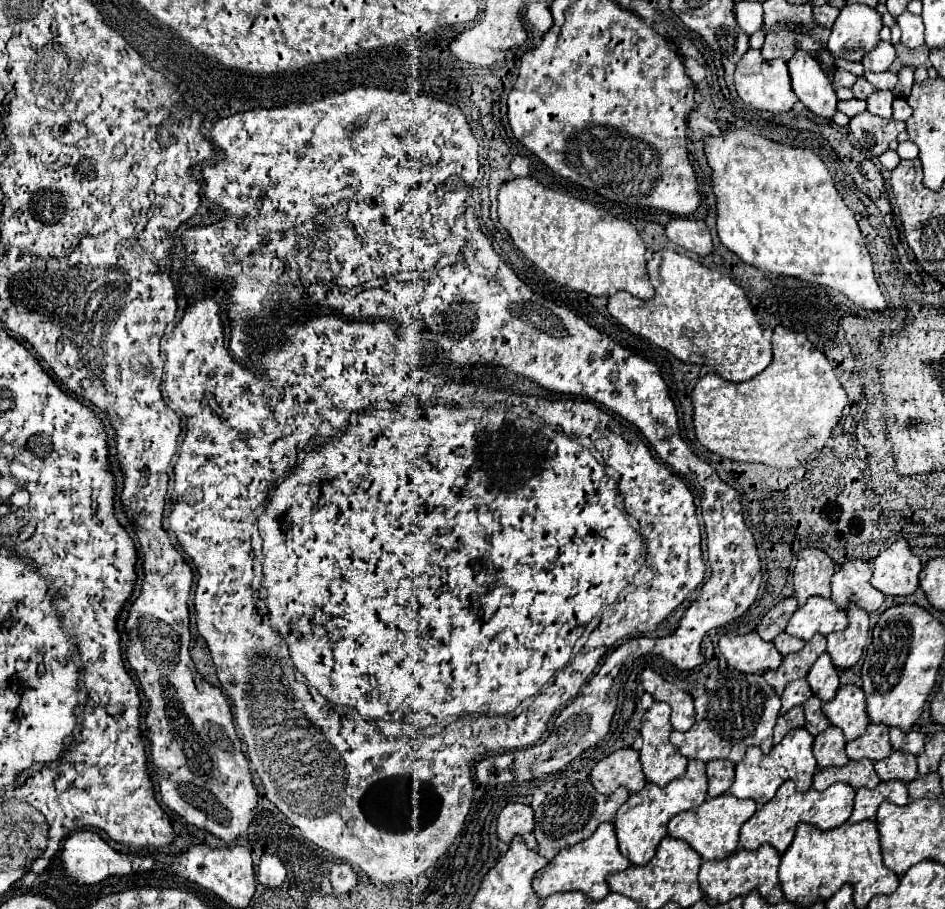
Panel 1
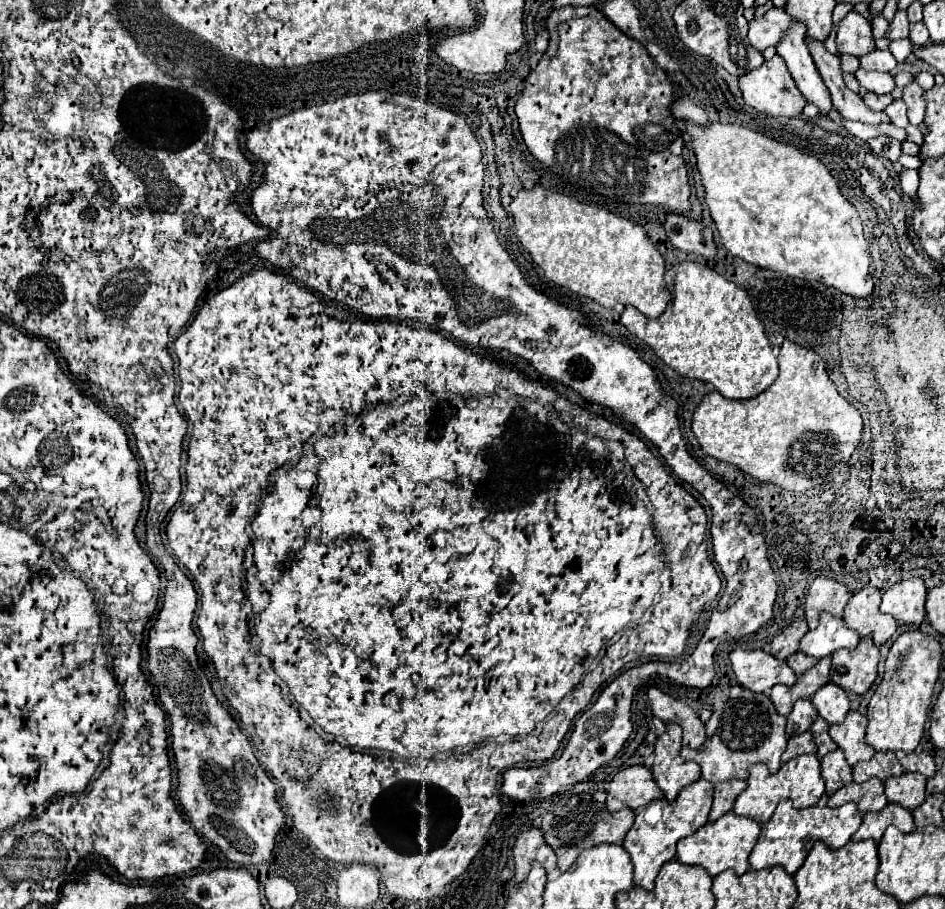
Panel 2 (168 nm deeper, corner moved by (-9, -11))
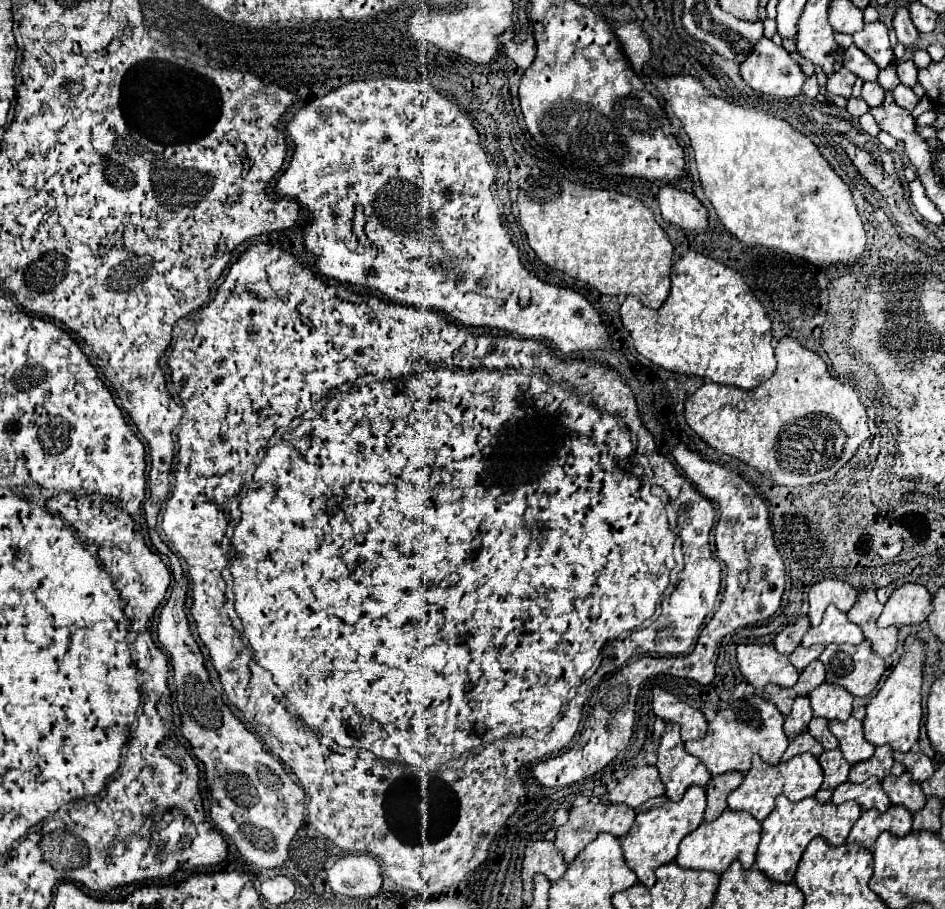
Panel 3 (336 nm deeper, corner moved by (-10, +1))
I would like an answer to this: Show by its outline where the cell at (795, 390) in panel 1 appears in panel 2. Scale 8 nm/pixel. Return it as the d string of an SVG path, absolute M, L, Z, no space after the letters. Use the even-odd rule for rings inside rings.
M785 340L781 344L779 376L765 392L749 400L729 400L715 390L703 396L693 414L693 434L697 436L705 454L715 460L733 464L761 482L771 482L795 492L807 490L809 486L819 486L829 476L839 474L857 448L861 430L861 414L837 392L825 370L825 360L815 350L799 346L791 340Z

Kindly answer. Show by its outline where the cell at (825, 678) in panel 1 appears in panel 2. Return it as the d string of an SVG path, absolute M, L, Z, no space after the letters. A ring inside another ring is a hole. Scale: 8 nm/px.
M825 684L821 686L813 698L813 706L817 708L819 716L825 718L829 724L839 724L845 720L845 714L849 712L849 698L843 688L837 688L837 684Z

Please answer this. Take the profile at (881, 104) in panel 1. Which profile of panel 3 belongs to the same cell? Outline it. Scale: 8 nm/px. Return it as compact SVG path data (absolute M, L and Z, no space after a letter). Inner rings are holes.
M904 84L896 86L896 88L892 90L892 94L894 94L896 104L902 106L902 108L906 108L906 110L914 110L914 106L920 102L920 98L918 98L910 88L906 88Z

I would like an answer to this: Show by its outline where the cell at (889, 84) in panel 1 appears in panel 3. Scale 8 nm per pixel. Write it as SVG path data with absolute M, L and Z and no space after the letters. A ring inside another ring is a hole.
M854 44L848 48L842 48L842 66L848 68L852 74L856 74L862 80L876 80L880 72L874 60L870 60L870 56L866 56Z

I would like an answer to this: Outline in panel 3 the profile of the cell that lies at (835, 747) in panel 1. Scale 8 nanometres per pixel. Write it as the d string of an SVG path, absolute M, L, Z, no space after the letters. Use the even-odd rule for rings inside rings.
M828 750L824 752L820 758L818 758L822 770L824 770L824 782L816 794L818 802L830 802L830 796L832 792L844 784L848 780L848 770L850 770L850 764L846 764L846 760L842 758L842 752L840 750Z

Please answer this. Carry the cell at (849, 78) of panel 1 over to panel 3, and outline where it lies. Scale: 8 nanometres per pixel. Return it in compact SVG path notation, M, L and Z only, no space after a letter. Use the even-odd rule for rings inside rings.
M840 68L838 72L834 72L828 82L826 82L826 90L830 94L842 96L842 98L850 98L852 96L852 86L856 82L856 76L852 72L848 72L846 68Z

